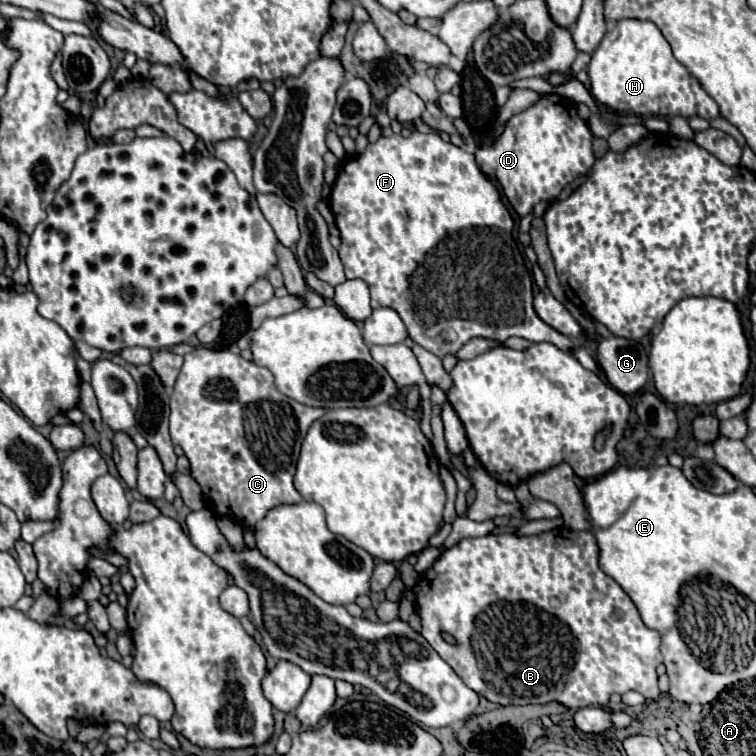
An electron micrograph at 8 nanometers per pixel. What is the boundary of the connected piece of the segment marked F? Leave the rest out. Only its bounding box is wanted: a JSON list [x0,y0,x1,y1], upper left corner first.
[331,131,573,357]

